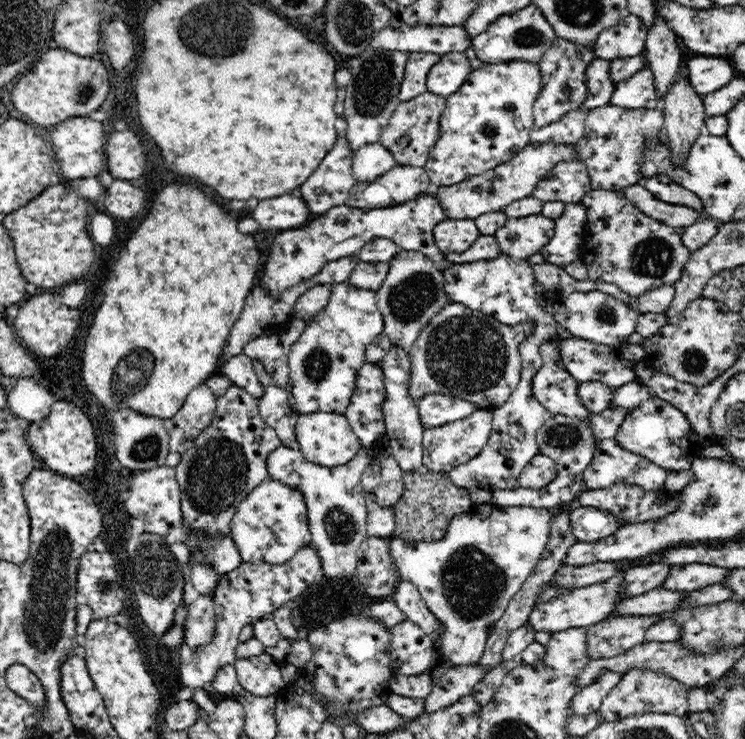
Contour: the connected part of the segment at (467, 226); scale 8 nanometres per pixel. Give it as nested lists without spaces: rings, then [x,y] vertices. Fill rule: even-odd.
[[[447,218],[434,228],[435,245],[442,252],[464,252],[478,238],[480,232],[474,220]]]

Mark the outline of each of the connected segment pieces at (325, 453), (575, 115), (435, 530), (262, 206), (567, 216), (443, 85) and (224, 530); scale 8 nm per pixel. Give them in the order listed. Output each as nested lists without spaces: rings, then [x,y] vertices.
[[[320,411],[312,412],[312,414],[299,414],[295,432],[300,450],[306,459],[328,468],[350,462],[362,447],[345,415]]]
[[[569,110],[560,120],[530,131],[530,142],[554,145],[575,145],[586,128],[586,110]]]
[[[424,465],[403,471],[404,492],[393,504],[395,514],[394,538],[418,542],[440,540],[453,516],[465,513],[472,505],[468,489],[456,486],[447,472],[432,472]]]
[[[292,194],[260,200],[252,212],[252,218],[258,222],[260,230],[279,229],[280,232],[302,227],[313,217],[304,199]]]
[[[568,203],[564,214],[556,221],[554,236],[539,250],[546,263],[563,267],[580,260],[580,247],[583,241],[584,226],[588,222],[586,209],[582,203]]]
[[[448,53],[428,71],[425,83],[428,92],[448,96],[462,86],[470,71],[473,70],[465,53]]]
[[[234,384],[227,388],[222,396],[217,397],[217,408],[210,426],[207,426],[192,446],[181,454],[181,461],[175,466],[185,526],[195,532],[205,532],[213,538],[229,534],[236,509],[255,486],[269,477],[266,459],[270,452],[282,445],[284,444],[278,439],[276,432],[270,429],[258,414],[258,399]]]

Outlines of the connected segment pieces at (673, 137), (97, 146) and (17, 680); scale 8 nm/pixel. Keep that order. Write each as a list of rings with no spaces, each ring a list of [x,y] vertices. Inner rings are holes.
[[[687,76],[677,77],[670,90],[662,99],[663,123],[668,136],[668,146],[670,149],[670,161],[676,167],[682,167],[690,153],[690,148],[694,141],[700,136],[700,130],[705,124],[707,116],[703,107],[703,97],[698,94],[689,83]]]
[[[69,118],[62,121],[62,124],[55,124],[51,129],[46,130],[50,134],[52,149],[55,161],[57,162],[58,173],[64,181],[66,178],[76,180],[76,178],[90,178],[98,176],[106,168],[106,154],[104,154],[104,130],[102,124],[92,120],[92,118]]]
[[[12,664],[6,670],[6,682],[8,688],[19,697],[26,699],[31,706],[44,710],[46,706],[46,693],[40,679],[22,664]]]

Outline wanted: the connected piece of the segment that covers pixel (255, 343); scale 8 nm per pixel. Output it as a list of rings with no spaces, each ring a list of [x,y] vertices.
[[[293,316],[282,334],[272,334],[251,340],[243,353],[251,360],[259,360],[274,379],[278,388],[286,389],[289,380],[288,356],[290,348],[304,332],[307,322]]]

